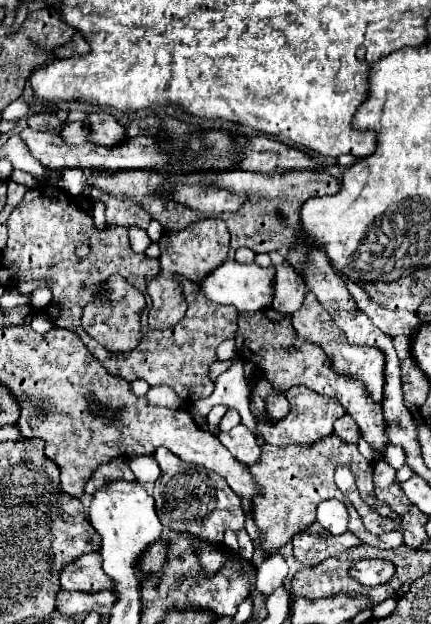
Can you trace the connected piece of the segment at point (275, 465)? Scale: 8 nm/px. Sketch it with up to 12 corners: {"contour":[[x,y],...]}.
{"contour":[[335,434],[311,448],[267,444],[251,474],[259,546],[269,558],[339,498],[337,466],[373,494],[373,464]]}

